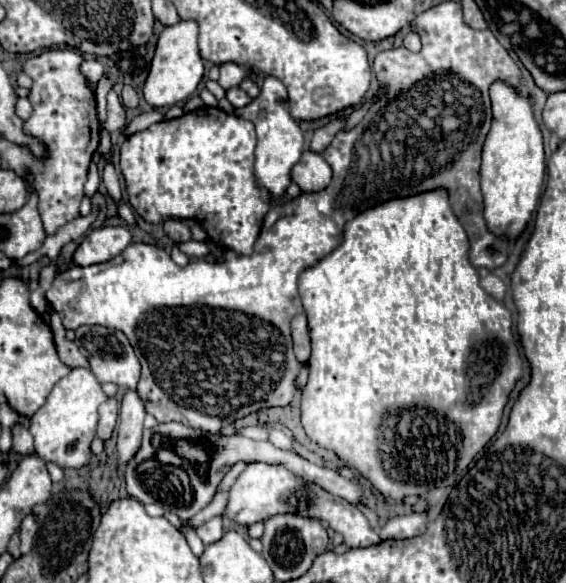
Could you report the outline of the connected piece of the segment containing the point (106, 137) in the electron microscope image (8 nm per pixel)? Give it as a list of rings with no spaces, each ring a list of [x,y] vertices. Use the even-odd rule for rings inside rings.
[[[101,129],[101,141],[99,141],[99,147],[97,147],[97,153],[107,159],[107,155],[111,153],[111,133],[107,129]]]

